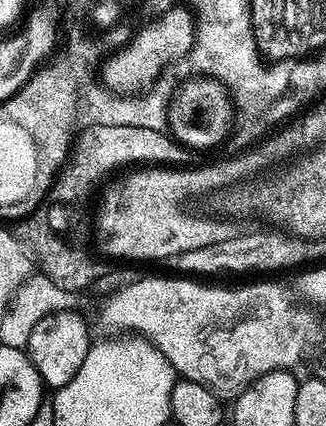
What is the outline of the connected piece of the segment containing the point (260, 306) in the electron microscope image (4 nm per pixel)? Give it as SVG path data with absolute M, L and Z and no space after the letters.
M143 276L139 282L129 284L128 287L116 291L106 299L107 318L115 326L124 326L124 331L138 332L148 342L152 342L160 352L169 360L169 364L175 369L180 379L188 378L197 384L205 384L209 392L224 400L234 400L239 397L245 388L249 388L258 378L265 376L274 370L291 370L303 358L303 326L299 323L299 310L291 303L291 298L275 283L275 280L255 280L252 286L239 286L236 290L230 290L227 286L202 286L202 281L192 280L187 276L171 276L175 278L149 278Z

